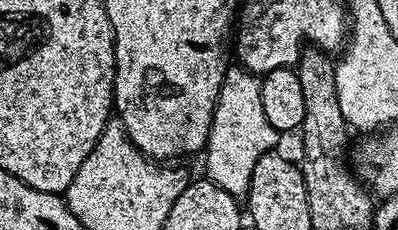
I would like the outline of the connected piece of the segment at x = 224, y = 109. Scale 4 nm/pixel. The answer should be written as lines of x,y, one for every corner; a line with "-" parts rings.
240,66
225,69
223,86
219,86
219,98
213,111
213,121
209,131
209,142
204,149
205,168
208,179
214,180
227,194
238,198
249,195
251,174
255,174
255,162
278,147
279,133
271,122
267,122
267,113
263,111
263,98
259,95
261,76
248,72

